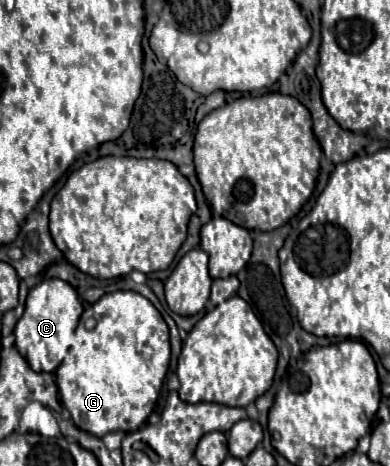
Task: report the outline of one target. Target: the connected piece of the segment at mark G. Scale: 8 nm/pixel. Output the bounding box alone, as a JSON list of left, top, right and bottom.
[56,290,170,438]

